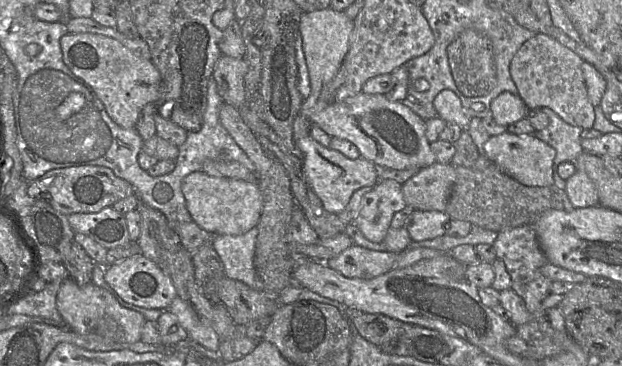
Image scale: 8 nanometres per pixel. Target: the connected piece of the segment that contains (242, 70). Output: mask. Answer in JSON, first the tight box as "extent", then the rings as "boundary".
{"extent":[213,55,248,108],"boundary":[[[221,55],[213,72],[219,95],[227,104],[241,108],[245,103],[245,76],[248,63],[244,58]]]}

